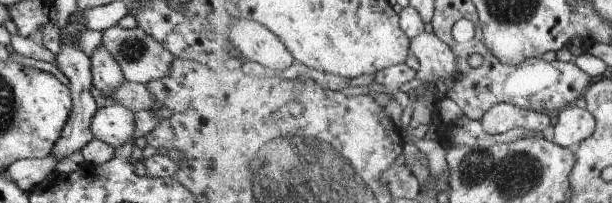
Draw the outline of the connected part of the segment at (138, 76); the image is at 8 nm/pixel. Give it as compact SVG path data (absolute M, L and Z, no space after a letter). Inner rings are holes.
M115 25L104 29L100 45L115 60L124 78L134 84L145 85L148 81L160 80L168 74L170 63L174 59L168 50L138 27L122 29Z

